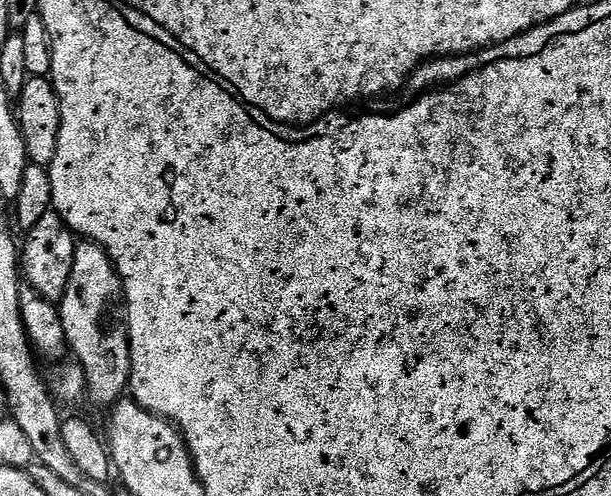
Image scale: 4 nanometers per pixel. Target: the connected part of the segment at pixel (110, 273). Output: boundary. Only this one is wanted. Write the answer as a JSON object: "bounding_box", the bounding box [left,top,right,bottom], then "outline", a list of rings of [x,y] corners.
{"bounding_box":[59,242,129,409],"outline":[[[92,242],[78,243],[75,250],[75,262],[71,266],[71,278],[67,290],[59,301],[59,311],[63,330],[66,332],[68,351],[75,357],[76,363],[85,375],[87,401],[97,408],[112,409],[126,395],[129,386],[129,322],[125,310],[125,289],[121,286],[121,275],[110,262],[103,248]]]}

